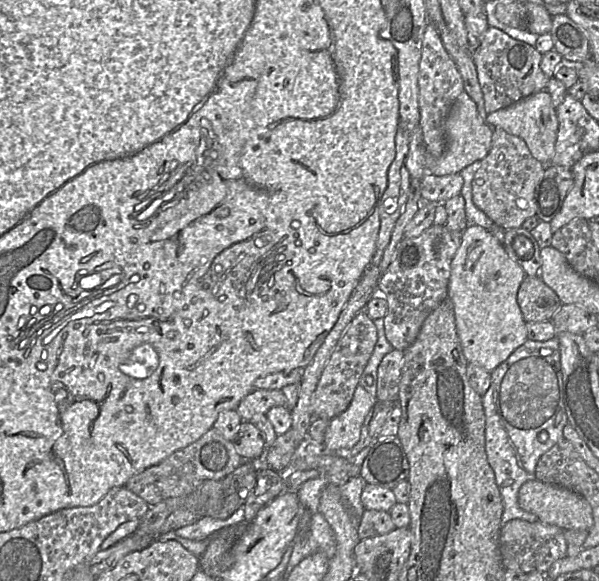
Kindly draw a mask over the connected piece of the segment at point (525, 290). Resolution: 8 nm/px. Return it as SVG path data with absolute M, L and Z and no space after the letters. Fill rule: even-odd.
M539 276L525 277L517 302L526 323L549 321L563 305L555 291Z

